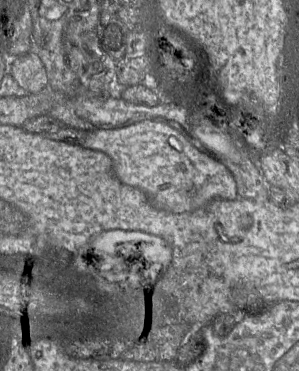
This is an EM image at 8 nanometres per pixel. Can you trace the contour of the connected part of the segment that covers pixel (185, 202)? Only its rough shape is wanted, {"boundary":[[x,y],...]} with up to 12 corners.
{"boundary":[[157,121],[88,131],[118,179],[175,214],[238,198],[226,166]]}

